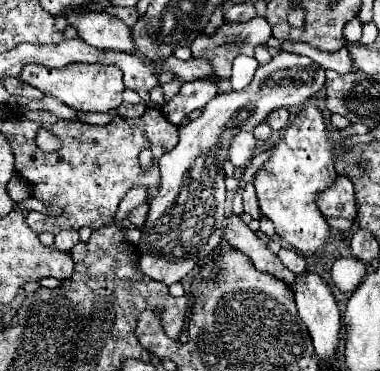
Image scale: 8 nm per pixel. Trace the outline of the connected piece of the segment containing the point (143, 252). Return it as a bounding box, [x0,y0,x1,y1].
[139,53,325,285]

